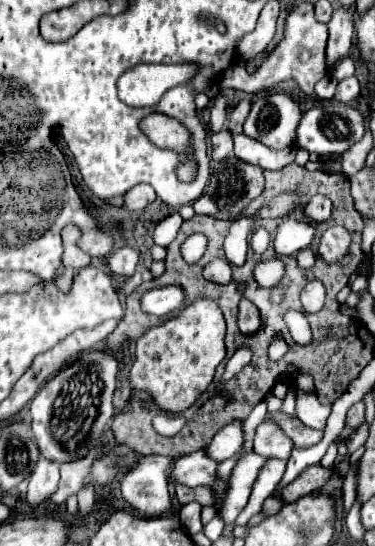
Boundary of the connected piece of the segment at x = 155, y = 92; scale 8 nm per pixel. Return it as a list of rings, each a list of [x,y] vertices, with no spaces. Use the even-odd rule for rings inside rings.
[[[136,65],[118,79],[118,97],[130,107],[154,107],[158,99],[180,83],[190,83],[196,67],[184,65]]]

